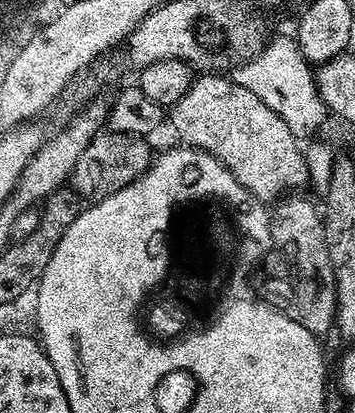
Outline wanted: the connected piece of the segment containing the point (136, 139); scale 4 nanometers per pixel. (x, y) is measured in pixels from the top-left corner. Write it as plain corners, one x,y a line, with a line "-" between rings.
115,130
95,135
74,166
72,188
77,191
79,199
93,204
135,182
152,161
150,146
146,142
149,141
143,135

